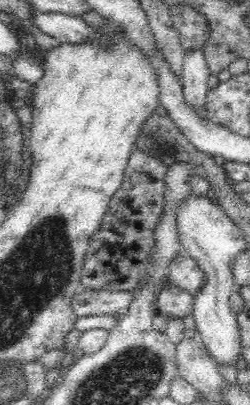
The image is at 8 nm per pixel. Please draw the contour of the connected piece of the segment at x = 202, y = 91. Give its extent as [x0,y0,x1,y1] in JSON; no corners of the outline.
[182,48,210,109]

